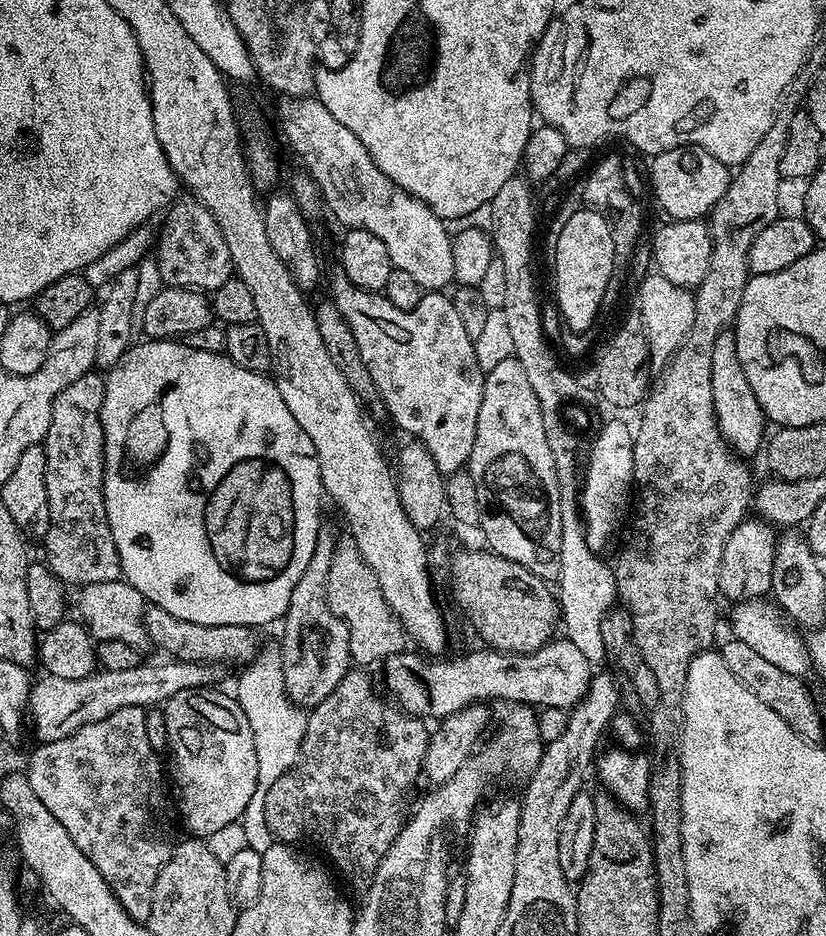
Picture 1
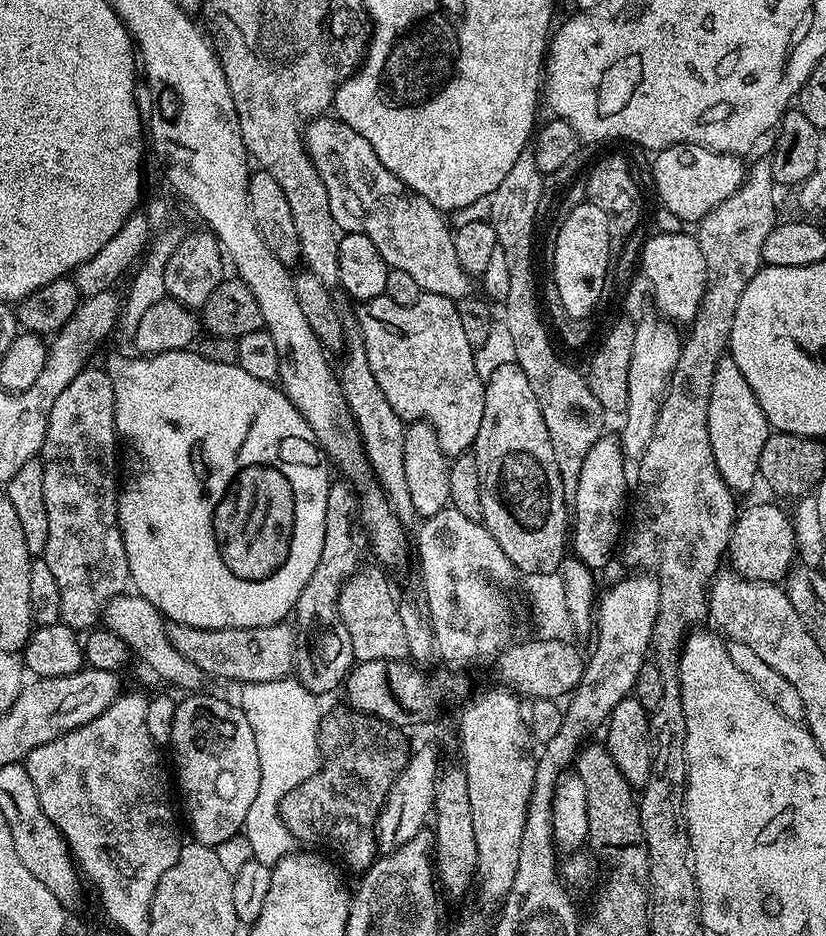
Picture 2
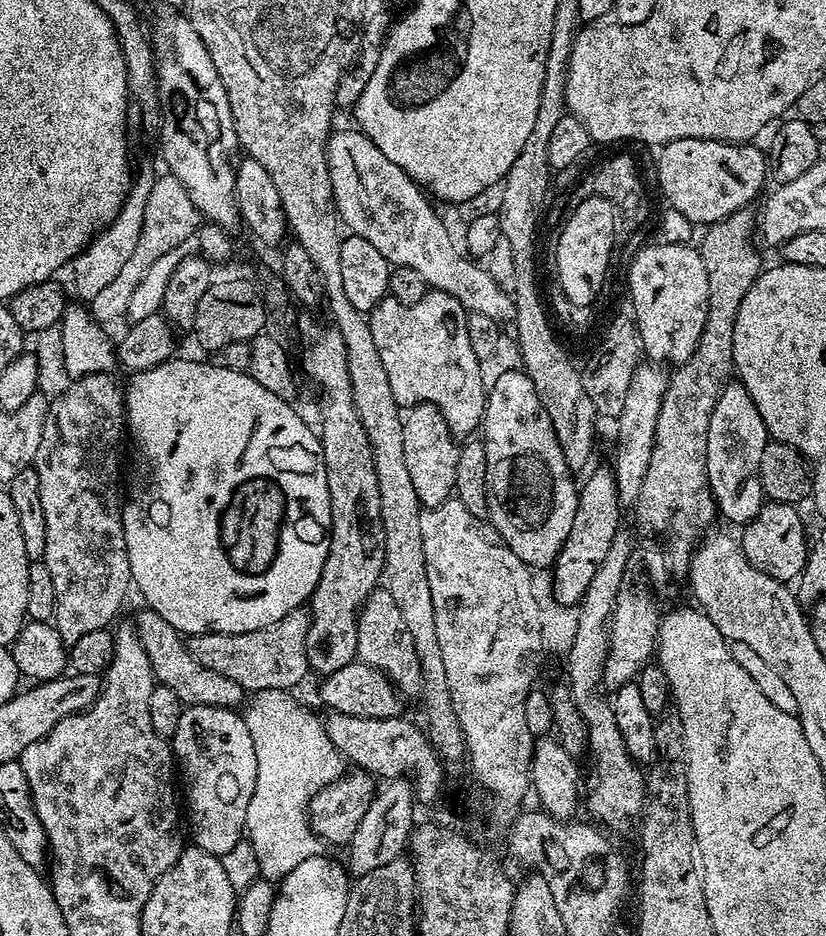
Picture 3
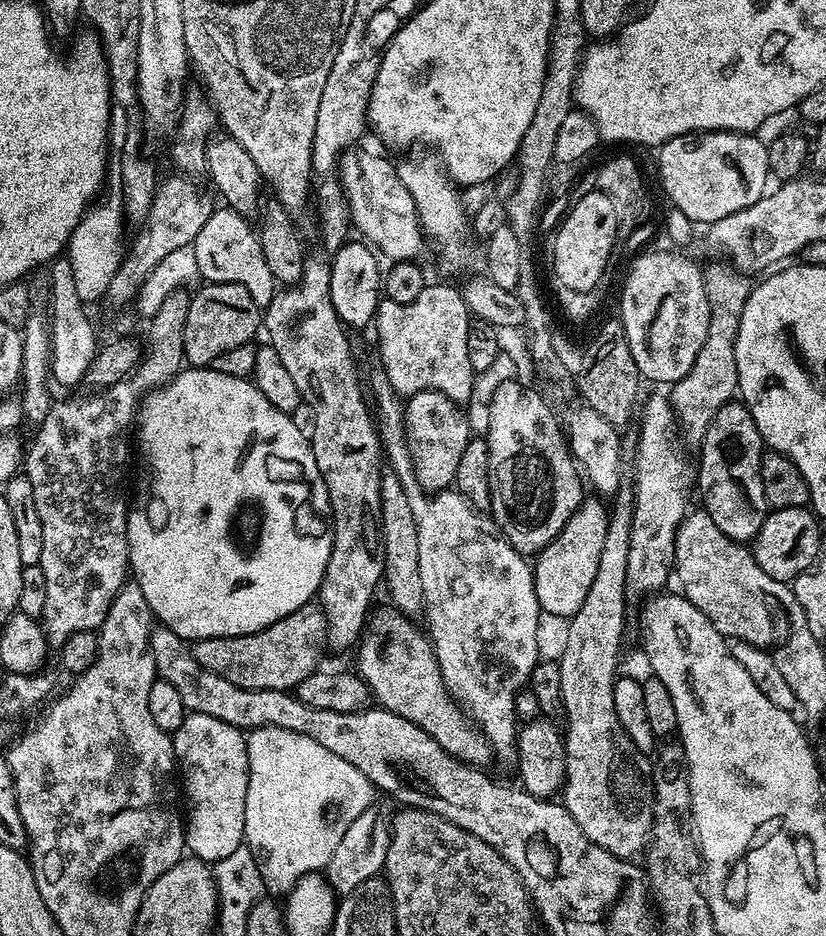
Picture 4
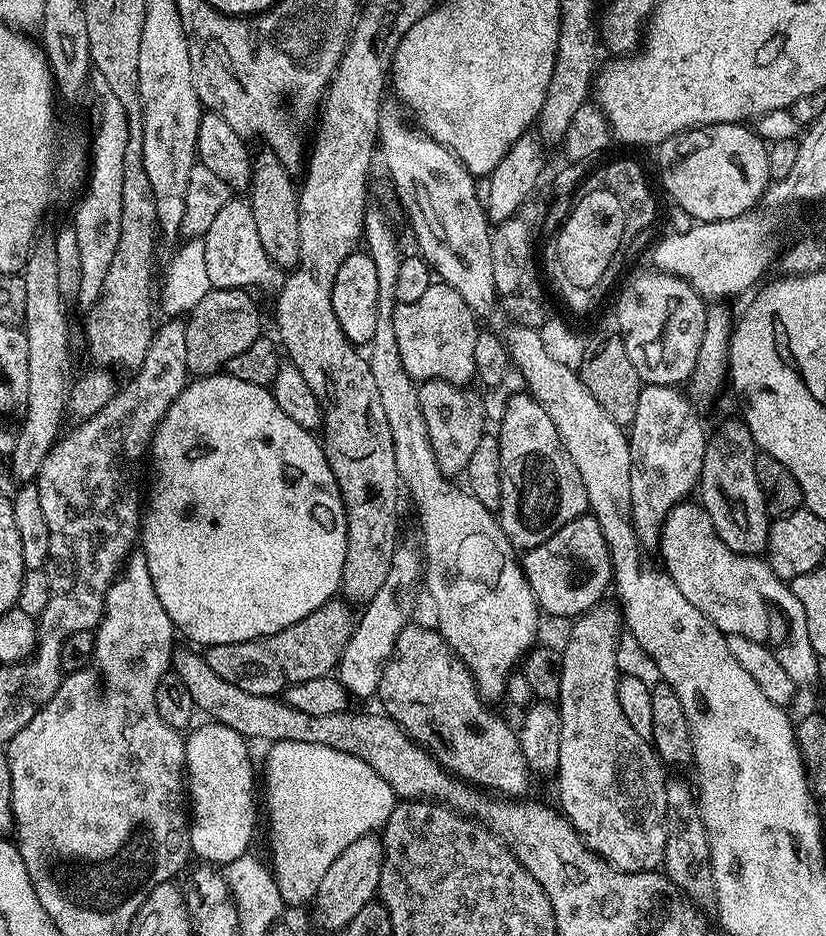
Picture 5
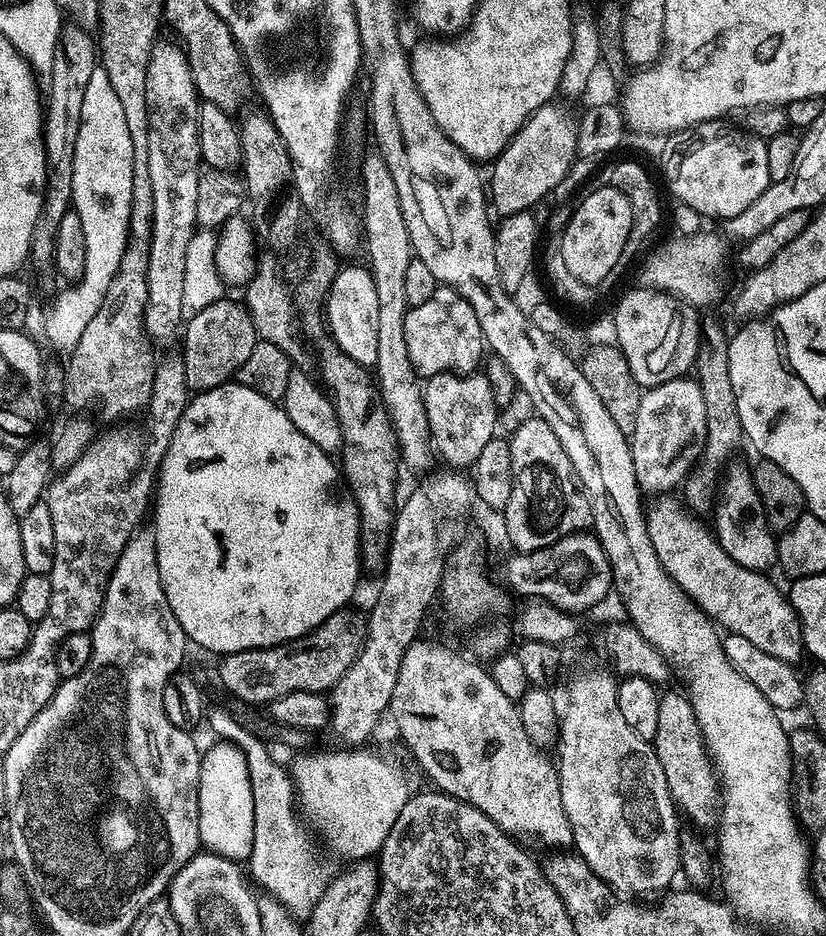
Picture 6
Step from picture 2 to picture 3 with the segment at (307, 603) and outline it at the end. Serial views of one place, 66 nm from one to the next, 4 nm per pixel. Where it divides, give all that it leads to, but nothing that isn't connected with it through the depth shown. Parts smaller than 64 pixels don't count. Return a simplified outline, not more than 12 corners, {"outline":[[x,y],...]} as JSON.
{"outline":[[296,330],[320,387],[328,557],[310,597],[308,666],[357,659],[356,617],[381,583],[384,530],[370,440],[342,335]]}

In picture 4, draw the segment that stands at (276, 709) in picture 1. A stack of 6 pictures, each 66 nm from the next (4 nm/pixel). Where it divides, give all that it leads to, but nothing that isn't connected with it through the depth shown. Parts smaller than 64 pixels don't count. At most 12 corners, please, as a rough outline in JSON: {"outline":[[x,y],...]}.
{"outline":[[249,731],[244,839],[265,891],[327,869],[378,790],[301,732]]}

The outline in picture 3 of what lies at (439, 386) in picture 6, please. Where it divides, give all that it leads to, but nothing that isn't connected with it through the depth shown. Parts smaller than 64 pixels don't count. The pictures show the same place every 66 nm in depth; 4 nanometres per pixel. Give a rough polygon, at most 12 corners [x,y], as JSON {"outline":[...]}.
{"outline":[[432,404],[403,413],[403,453],[424,508],[453,499],[460,444]]}

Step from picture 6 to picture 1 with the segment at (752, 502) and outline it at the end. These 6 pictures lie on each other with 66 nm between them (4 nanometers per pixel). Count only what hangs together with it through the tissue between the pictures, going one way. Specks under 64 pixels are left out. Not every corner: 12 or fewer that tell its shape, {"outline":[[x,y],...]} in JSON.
{"outline":[[735,331],[710,358],[716,426],[744,458],[761,451],[766,417],[738,359]]}

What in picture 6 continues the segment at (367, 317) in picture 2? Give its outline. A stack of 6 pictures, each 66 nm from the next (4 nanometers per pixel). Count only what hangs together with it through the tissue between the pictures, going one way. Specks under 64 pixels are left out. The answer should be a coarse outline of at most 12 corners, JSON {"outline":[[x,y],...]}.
{"outline":[[437,287],[404,318],[421,377],[467,374],[486,345],[478,314]]}

